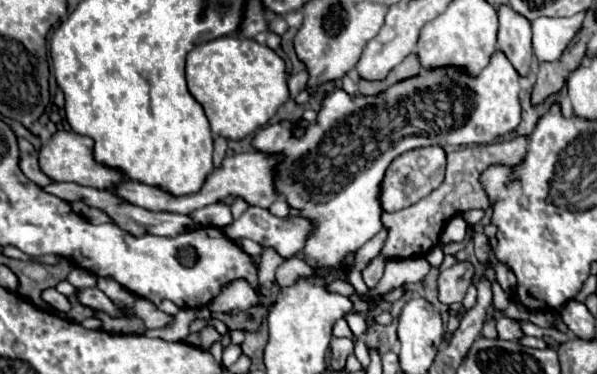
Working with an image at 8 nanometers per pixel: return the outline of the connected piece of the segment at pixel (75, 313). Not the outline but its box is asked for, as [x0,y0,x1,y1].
[67,292,95,323]

